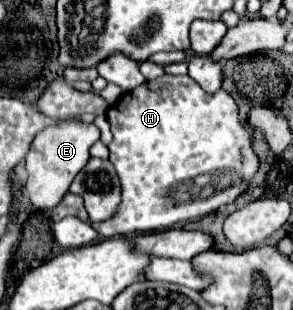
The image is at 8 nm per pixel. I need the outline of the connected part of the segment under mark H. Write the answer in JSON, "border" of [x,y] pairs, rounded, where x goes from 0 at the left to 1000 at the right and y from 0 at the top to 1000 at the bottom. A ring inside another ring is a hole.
{"border":[[[549,242],[543,255],[495,261],[481,281],[433,294],[372,345],[365,390],[386,429],[386,455],[372,461],[372,519],[392,532],[413,584],[413,655],[386,706],[311,719],[352,771],[549,745],[597,719],[700,700],[754,661],[795,655],[809,629],[843,610],[884,539],[884,513],[857,481],[863,423],[843,397],[823,397],[802,319],[761,287],[727,306],[700,306],[700,294],[645,242]]]}

